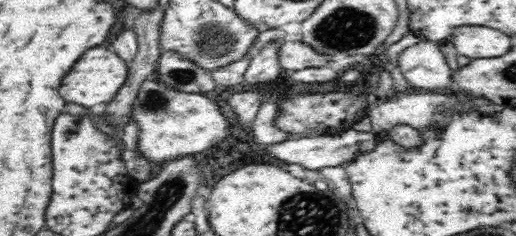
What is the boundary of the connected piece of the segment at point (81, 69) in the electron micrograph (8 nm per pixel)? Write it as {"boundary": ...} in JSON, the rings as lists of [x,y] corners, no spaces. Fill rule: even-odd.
{"boundary":[[[98,46],[98,48],[84,52],[84,56],[74,64],[72,72],[68,72],[68,76],[62,80],[60,94],[64,96],[66,102],[74,102],[74,104],[92,108],[96,104],[110,102],[122,88],[128,73],[127,62],[123,58],[120,58],[115,52]]]}

